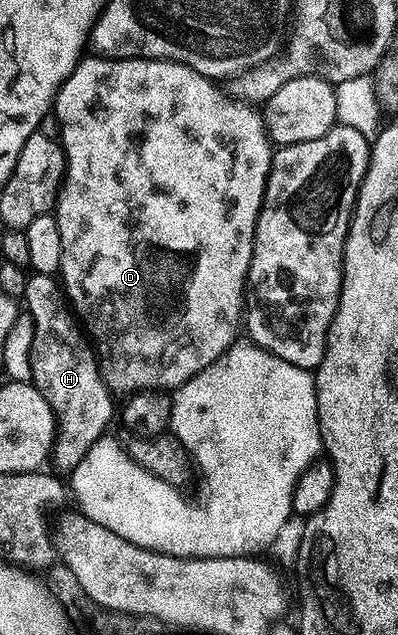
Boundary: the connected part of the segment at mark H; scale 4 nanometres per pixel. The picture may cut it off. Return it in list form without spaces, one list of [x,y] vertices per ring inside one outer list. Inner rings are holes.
[[[30,275],[25,282],[23,304],[35,322],[35,342],[31,342],[31,383],[37,387],[39,394],[46,399],[50,410],[53,411],[55,431],[51,436],[51,468],[53,464],[54,473],[72,474],[75,466],[79,466],[83,454],[87,454],[93,443],[106,435],[108,428],[105,427],[115,420],[115,404],[113,408],[111,400],[113,396],[101,380],[92,343],[75,319],[63,295],[62,285],[53,276]]]

